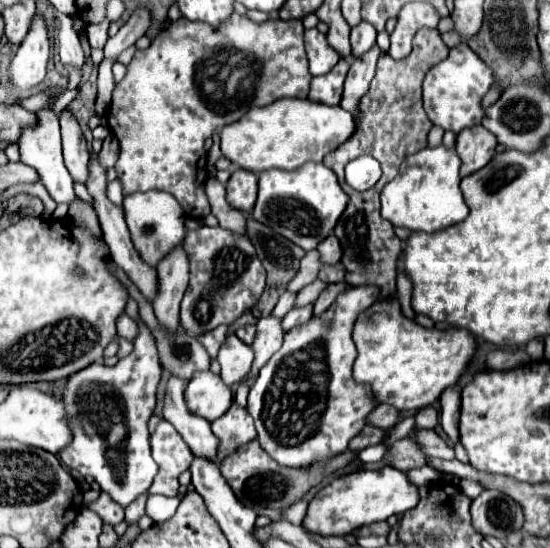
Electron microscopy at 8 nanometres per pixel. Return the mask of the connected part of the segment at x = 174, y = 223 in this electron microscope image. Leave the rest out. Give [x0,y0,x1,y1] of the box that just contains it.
[123,191,185,267]

